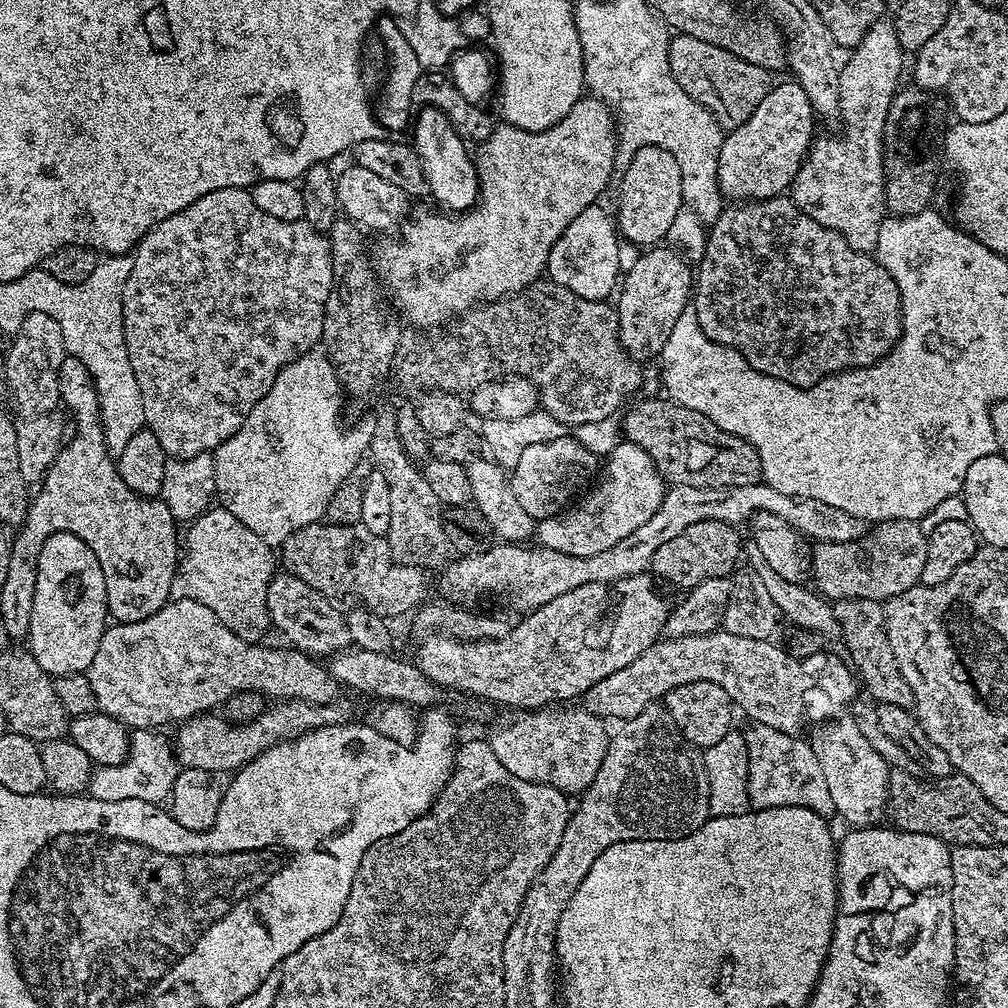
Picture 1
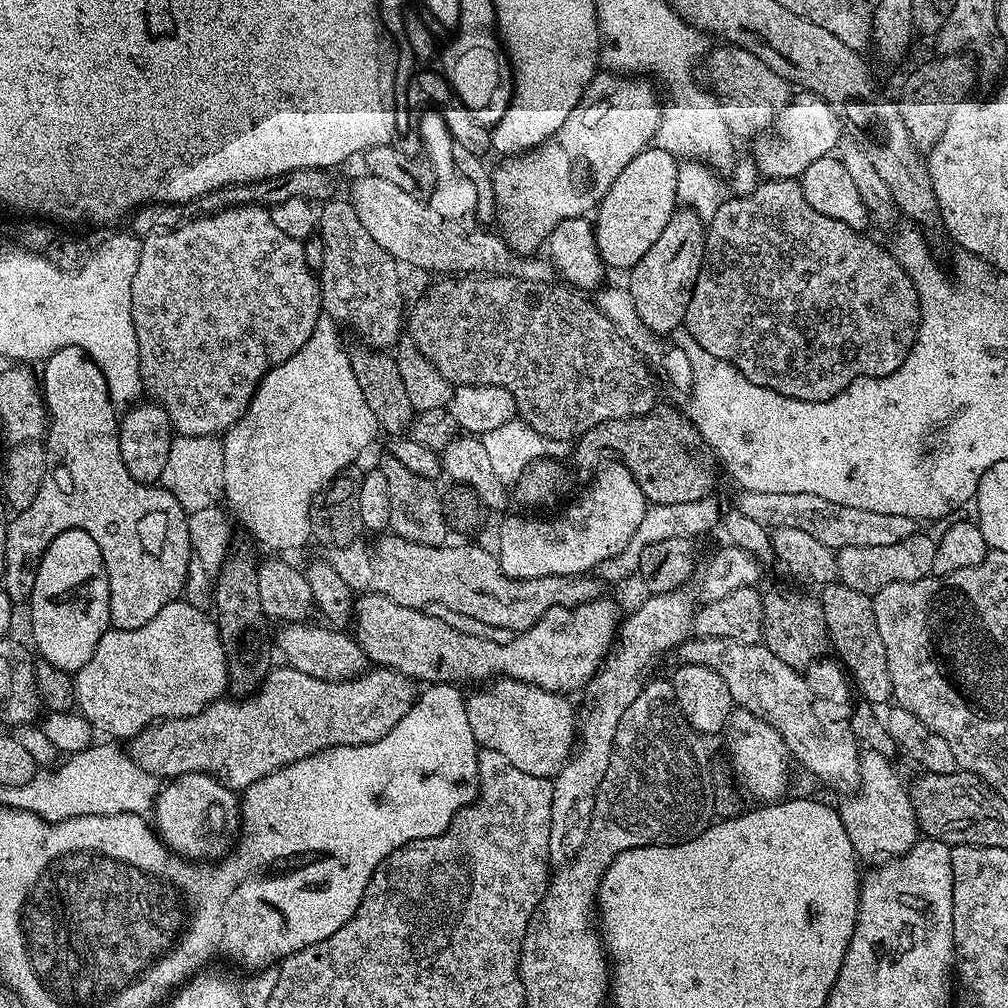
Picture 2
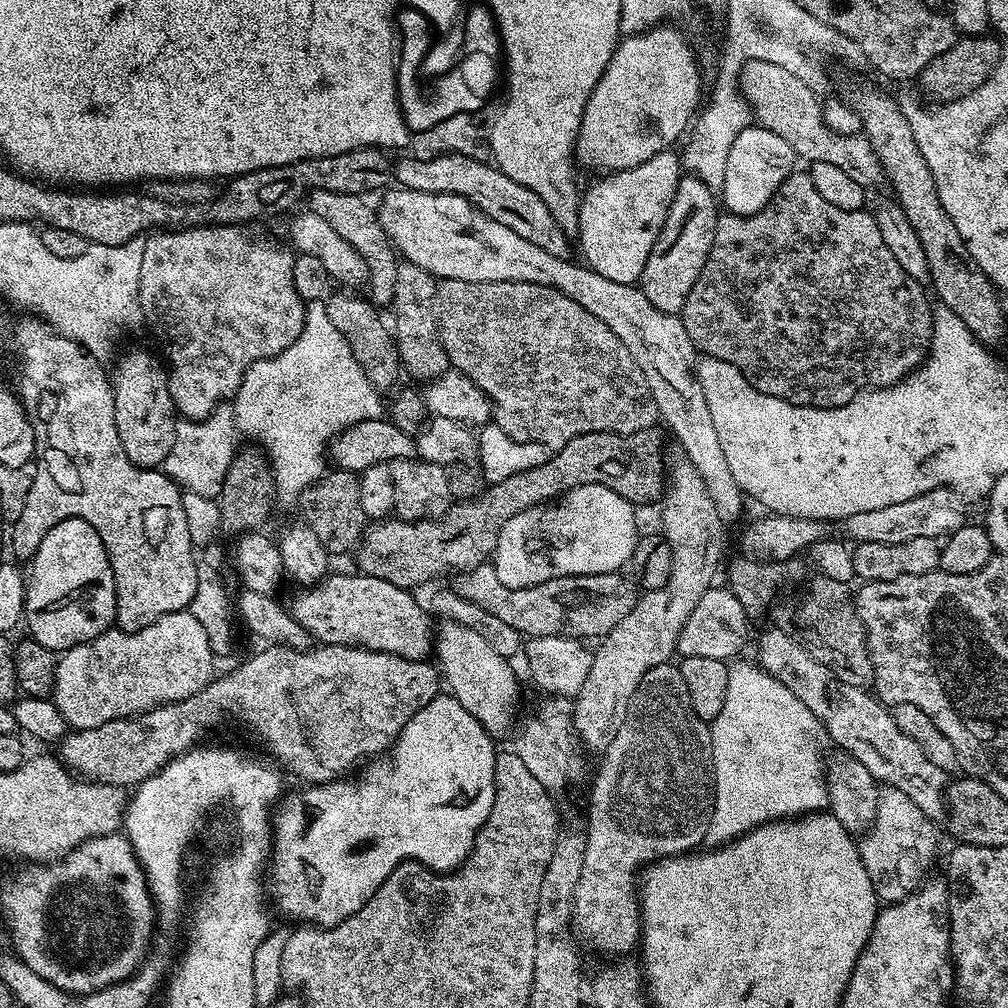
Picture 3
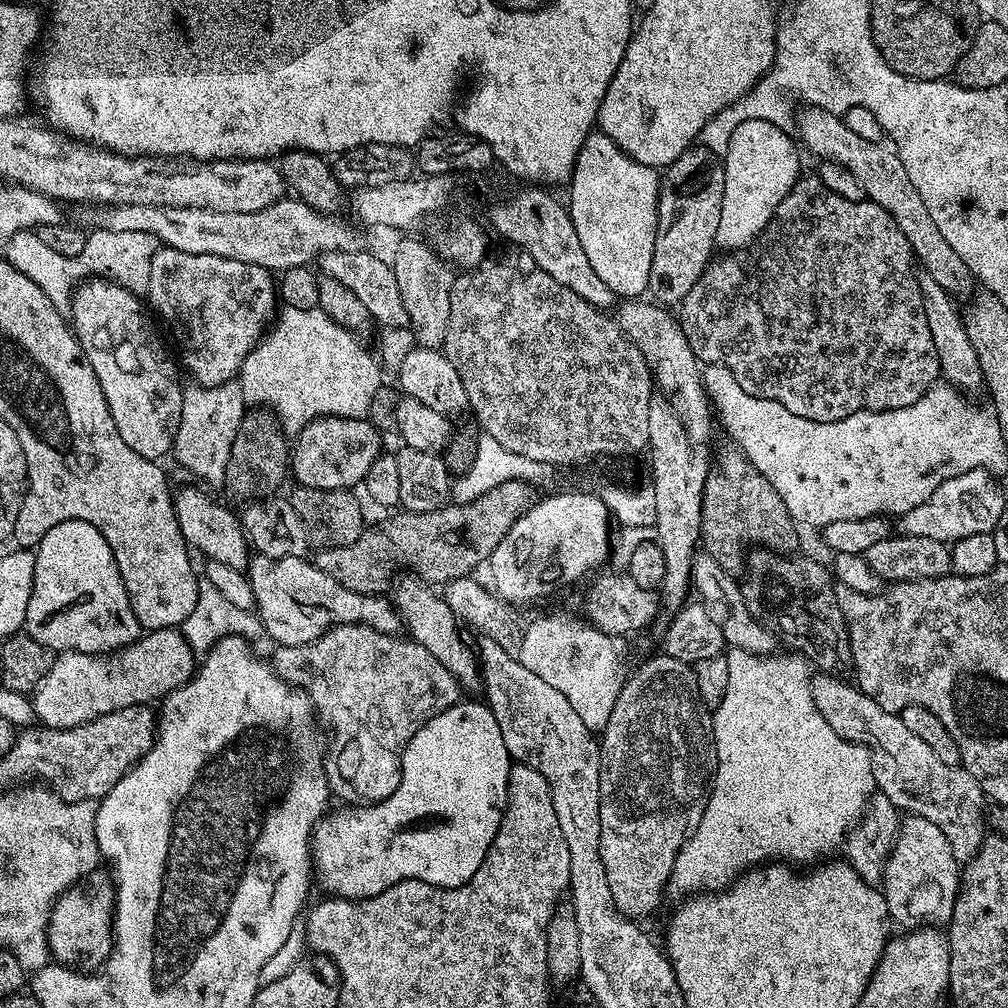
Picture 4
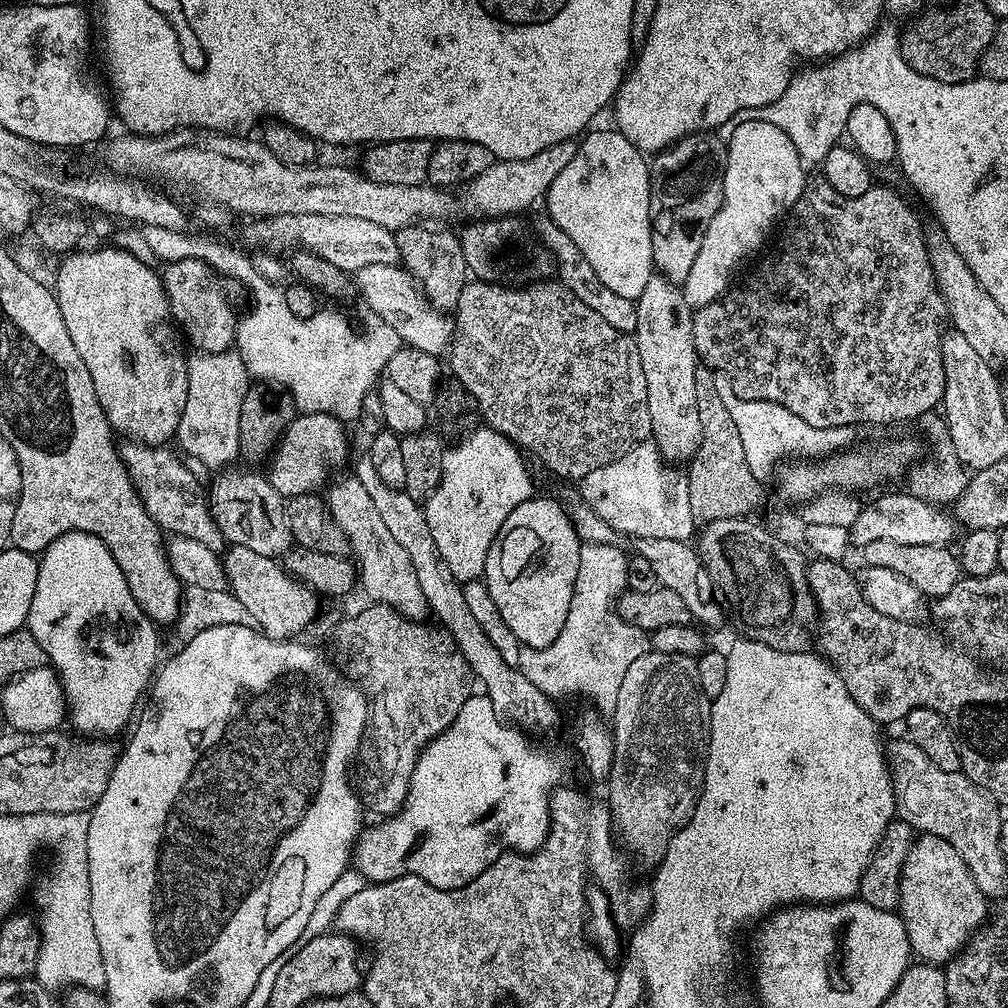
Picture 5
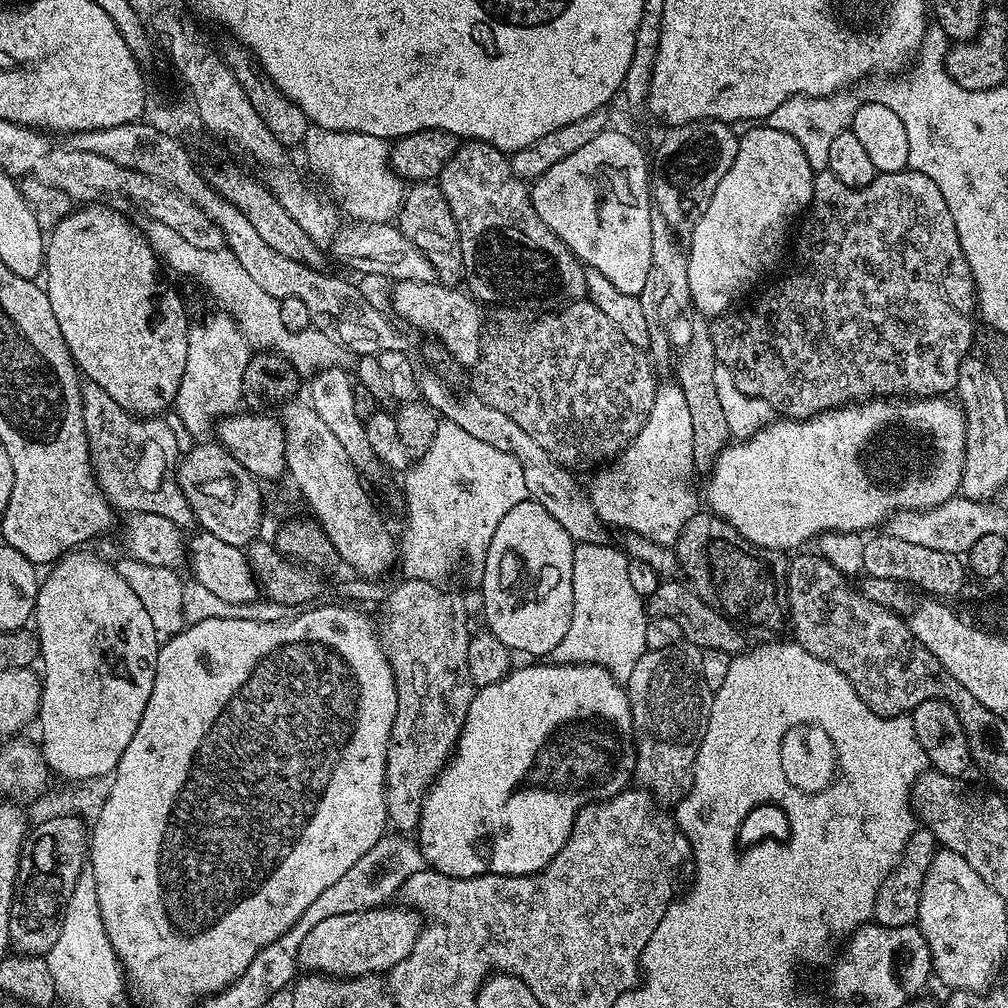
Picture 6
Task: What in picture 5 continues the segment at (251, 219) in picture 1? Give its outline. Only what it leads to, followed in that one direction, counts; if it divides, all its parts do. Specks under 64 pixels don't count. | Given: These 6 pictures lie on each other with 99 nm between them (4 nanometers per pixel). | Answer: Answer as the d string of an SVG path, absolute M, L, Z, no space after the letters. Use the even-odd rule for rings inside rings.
M182 258L168 264L165 269L162 279L166 298L170 302L172 319L178 325L183 339L189 345L192 343L197 353L229 351L236 342L238 311L224 289L225 281L206 261L198 258Z

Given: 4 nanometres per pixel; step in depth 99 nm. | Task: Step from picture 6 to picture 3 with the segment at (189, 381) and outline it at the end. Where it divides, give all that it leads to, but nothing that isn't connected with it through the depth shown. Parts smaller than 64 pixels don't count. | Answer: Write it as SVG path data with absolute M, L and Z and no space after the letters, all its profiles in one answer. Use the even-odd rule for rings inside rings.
M229 403L220 404L204 420L181 419L177 421L173 449L164 459L163 471L185 491L215 499L235 456L236 440L236 419Z

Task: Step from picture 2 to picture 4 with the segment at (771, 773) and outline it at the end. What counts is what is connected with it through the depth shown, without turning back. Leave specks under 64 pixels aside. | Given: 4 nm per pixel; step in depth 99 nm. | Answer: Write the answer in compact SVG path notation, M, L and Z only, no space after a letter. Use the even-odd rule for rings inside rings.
M737 648L727 651L729 683L722 702L712 712L716 752L713 781L702 821L674 858L667 895L684 898L689 894L718 892L743 876L749 868L763 865L769 858L788 855L787 859L797 860L792 861L797 865L815 865L831 857L835 853L832 851L843 845L848 829L859 820L868 797L873 795L870 754L862 745L849 740L846 774L842 776L842 788L838 786L836 794L828 788L832 766L820 762L820 750L810 752L810 778L804 776L803 787L788 782L796 780L792 778L796 774L786 772L782 776L776 774L778 778L768 778L764 772L766 736L772 746L770 760L780 762L780 732L828 732L804 728L826 723L814 706L811 665L798 654L780 655L754 655ZM776 836L787 836L787 842L776 840Z

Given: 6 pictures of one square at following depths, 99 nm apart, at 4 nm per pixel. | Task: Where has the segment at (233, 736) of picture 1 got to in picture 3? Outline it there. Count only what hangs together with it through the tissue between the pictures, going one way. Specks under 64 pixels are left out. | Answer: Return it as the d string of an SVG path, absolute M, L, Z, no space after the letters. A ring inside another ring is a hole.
M274 644L261 647L261 649L261 652L254 653L245 664L238 665L233 672L228 672L225 676L217 675L206 687L198 690L198 694L194 694L190 698L182 698L173 704L163 704L154 710L142 713L141 716L127 716L127 718L102 722L102 726L69 731L58 745L59 759L63 760L73 773L79 774L83 779L97 780L100 784L135 786L141 784L146 778L150 778L155 772L161 772L175 756L181 756L183 752L188 752L191 748L197 747L201 743L200 735L207 728L212 728L215 724L222 723L227 716L237 716L250 731L257 732L260 735L261 742L268 747L269 754L267 753L267 755L273 761L279 762L285 769L288 767L294 775L301 776L304 782L307 782L309 785L328 784L331 780L339 780L345 774L351 773L348 771L355 764L357 766L363 765L365 762L387 753L392 745L396 743L398 734L406 726L406 722L410 722L410 718L414 718L414 714L418 714L418 710L422 710L422 706L426 706L435 696L441 695L442 692L442 677L437 665L428 660L398 658L394 654L375 652L369 648L357 648L354 644L320 644L319 646L309 646L303 650Z

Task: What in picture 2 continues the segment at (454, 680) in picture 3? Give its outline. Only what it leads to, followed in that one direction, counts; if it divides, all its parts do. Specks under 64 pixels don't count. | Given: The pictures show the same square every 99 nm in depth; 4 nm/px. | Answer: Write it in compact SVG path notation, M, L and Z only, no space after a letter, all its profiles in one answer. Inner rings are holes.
M496 678L485 683L477 692L468 692L466 696L466 718L470 718L470 730L474 730L474 738L480 748L498 750L507 760L514 762L518 770L526 770L526 774L555 777L560 767L571 756L578 739L578 712L567 695L558 692L547 692L524 680Z

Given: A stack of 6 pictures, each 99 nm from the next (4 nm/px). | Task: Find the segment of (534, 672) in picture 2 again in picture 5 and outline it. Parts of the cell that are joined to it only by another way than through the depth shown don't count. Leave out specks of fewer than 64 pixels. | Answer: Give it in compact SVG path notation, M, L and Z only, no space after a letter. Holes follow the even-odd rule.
M233 544L225 547L222 561L224 577L228 579L227 590L242 602L245 617L264 635L275 640L290 640L299 637L300 631L315 618L321 597L285 572L273 557Z

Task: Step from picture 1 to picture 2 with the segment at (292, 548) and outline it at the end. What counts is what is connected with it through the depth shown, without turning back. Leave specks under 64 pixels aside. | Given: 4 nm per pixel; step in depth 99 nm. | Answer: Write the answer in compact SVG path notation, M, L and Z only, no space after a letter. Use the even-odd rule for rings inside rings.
M392 534L377 535L373 544L364 539L357 538L334 552L336 569L353 593L376 592L398 602L398 606L421 610L430 603L441 603L447 609L513 634L530 630L554 606L570 608L602 596L601 581L590 574L512 580L500 569L497 553L487 552L476 544L460 544L457 548L409 544L401 536Z

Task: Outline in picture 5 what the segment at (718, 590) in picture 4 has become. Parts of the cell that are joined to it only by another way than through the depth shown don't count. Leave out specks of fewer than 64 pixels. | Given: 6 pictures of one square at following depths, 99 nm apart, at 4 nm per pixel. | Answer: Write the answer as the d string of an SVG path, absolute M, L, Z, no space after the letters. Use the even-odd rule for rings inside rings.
M646 538L637 539L635 545L635 555L646 558L646 562L650 562L650 566L653 567L657 585L674 590L674 594L678 594L678 598L686 602L686 610L690 610L693 621L705 629L723 626L724 616L726 620L725 605L718 599L717 586L710 578L699 551L689 541L674 538Z

